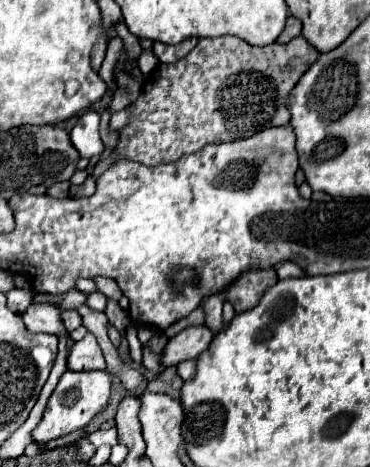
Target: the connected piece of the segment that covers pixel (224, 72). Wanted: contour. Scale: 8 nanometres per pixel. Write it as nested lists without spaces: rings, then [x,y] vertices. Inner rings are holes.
[[[233,35],[199,39],[181,61],[159,63],[151,71],[135,103],[135,119],[121,129],[121,143],[113,151],[117,155],[103,157],[95,165],[93,177],[99,177],[119,157],[159,165],[189,155],[207,143],[233,141],[267,127],[289,125],[287,99],[317,57],[319,51],[303,37],[295,37],[287,45],[271,43],[267,47],[251,47]]]

